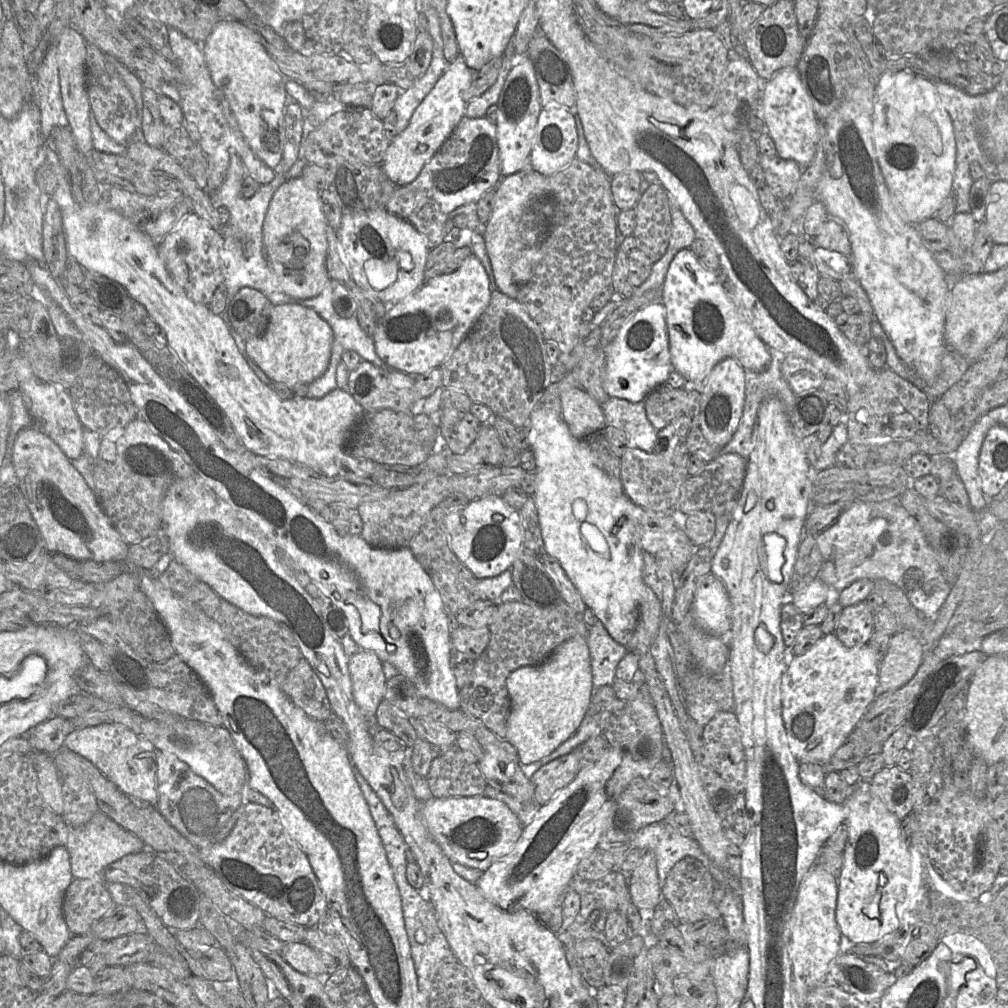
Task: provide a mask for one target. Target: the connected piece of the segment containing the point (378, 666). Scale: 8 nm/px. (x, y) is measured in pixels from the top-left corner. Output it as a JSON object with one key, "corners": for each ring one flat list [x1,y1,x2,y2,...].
{"corners":[[360,650,349,658,353,697,364,713,373,715,385,699,386,679,382,661,374,652]]}

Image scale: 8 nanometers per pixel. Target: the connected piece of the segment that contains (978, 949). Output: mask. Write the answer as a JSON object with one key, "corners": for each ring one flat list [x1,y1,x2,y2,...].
{"corners":[[967,933,945,934,940,940,951,950,978,959,987,975,996,978,997,967,988,946]]}

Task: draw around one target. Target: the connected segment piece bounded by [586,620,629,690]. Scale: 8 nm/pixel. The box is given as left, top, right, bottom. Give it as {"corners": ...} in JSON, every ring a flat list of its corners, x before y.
{"corners":[[599,620,589,628,586,640,590,652,593,689,612,685,616,679,618,663,629,652,627,647,616,642]]}

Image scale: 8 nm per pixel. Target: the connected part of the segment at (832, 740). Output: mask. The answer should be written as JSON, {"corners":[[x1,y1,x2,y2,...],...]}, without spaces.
{"corners":[[830,633,786,665,781,682,782,718,790,751,800,763,825,764,845,743,877,696,880,662,868,645,849,648]]}

